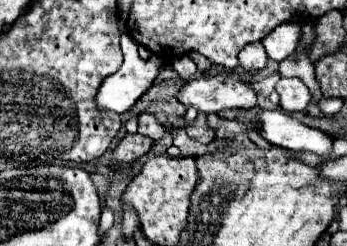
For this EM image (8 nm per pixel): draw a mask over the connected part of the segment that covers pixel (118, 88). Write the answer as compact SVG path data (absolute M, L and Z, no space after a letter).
M123 34L121 36L121 50L123 50L123 56L125 56L125 62L123 66L111 74L109 78L105 78L105 82L101 84L99 88L99 94L97 94L97 106L99 108L107 108L107 110L113 110L117 114L123 114L123 112L129 112L133 108L133 104L153 86L155 78L159 76L161 72L161 66L165 64L159 56L151 54L149 60L143 60L137 52L137 44L135 40L129 38L129 34Z

